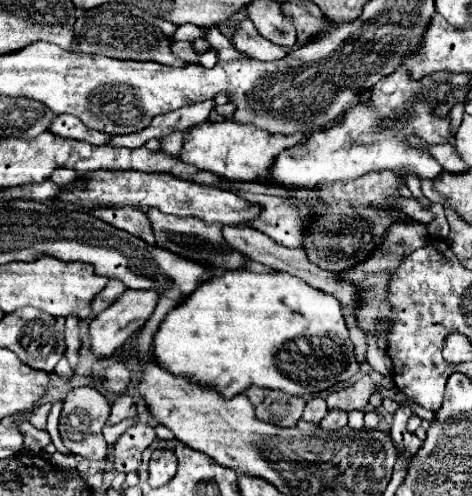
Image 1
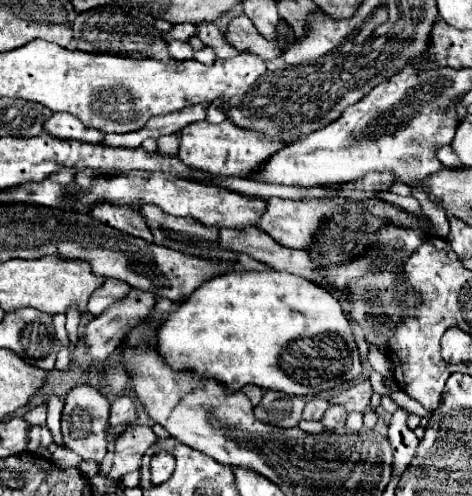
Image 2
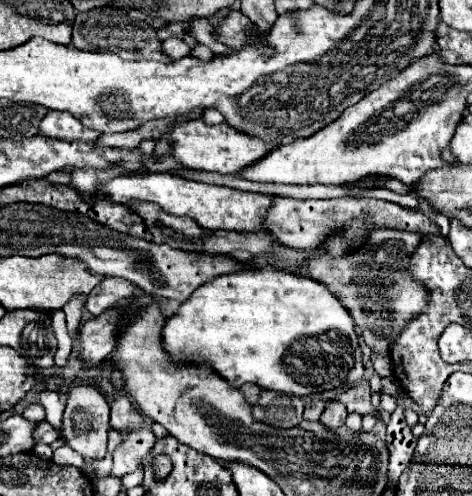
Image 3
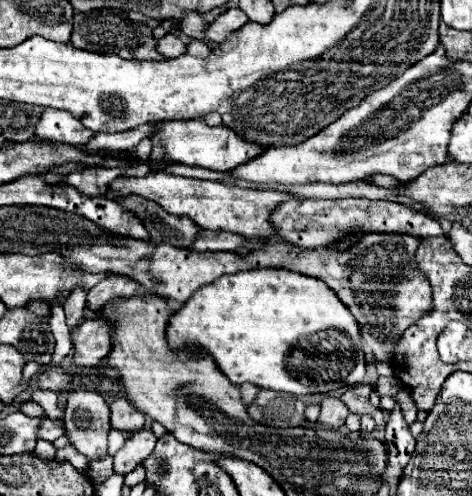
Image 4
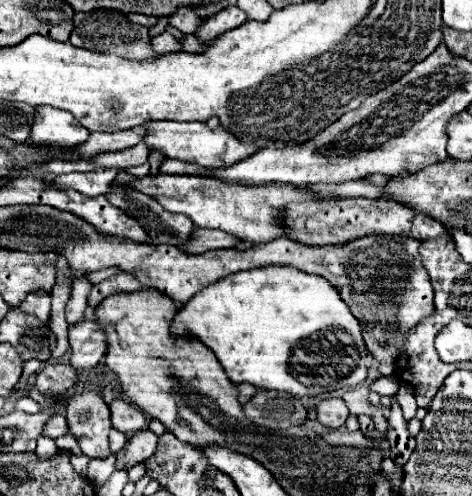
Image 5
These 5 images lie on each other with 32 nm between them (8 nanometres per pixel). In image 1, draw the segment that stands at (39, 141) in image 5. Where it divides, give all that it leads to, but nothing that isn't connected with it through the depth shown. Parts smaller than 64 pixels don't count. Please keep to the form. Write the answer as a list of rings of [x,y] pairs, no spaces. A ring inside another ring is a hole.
[[[60,114],[54,116],[50,128],[52,134],[60,136],[60,138],[72,138],[72,140],[84,140],[88,144],[96,144],[102,146],[108,142],[108,134],[104,132],[96,132],[86,128],[84,124],[80,124],[80,120],[76,120],[76,116],[68,116],[68,114]]]

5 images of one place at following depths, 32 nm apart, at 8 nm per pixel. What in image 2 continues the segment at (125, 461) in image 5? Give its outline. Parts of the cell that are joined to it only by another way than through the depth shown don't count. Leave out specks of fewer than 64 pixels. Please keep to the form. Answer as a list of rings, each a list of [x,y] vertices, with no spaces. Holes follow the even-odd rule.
[[[130,426],[126,428],[114,448],[114,466],[106,475],[108,478],[120,478],[128,472],[140,468],[144,452],[156,442],[156,434],[150,426]]]

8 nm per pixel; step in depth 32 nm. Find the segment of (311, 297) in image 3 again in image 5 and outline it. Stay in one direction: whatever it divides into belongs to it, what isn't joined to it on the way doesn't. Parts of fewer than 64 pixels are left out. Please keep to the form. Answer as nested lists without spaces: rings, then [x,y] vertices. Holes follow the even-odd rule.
[[[272,264],[268,268],[252,268],[252,270],[244,270],[244,272],[224,276],[216,284],[200,290],[190,302],[186,302],[180,308],[180,312],[176,314],[174,324],[172,324],[172,334],[174,332],[176,332],[176,336],[192,332],[192,336],[200,338],[208,348],[212,348],[232,382],[236,382],[236,384],[248,382],[248,384],[254,384],[256,388],[264,388],[264,390],[282,390],[282,392],[288,392],[296,398],[318,396],[318,394],[326,394],[326,392],[334,392],[334,390],[348,390],[348,388],[364,384],[366,376],[368,376],[368,370],[366,370],[368,352],[366,352],[366,344],[364,344],[364,338],[362,338],[362,328],[360,328],[360,322],[350,312],[348,304],[344,304],[344,300],[340,300],[340,292],[336,292],[336,288],[332,288],[332,284],[328,284],[328,280],[324,280],[324,276],[306,274],[306,272],[300,272],[298,268],[292,268],[292,266]]]

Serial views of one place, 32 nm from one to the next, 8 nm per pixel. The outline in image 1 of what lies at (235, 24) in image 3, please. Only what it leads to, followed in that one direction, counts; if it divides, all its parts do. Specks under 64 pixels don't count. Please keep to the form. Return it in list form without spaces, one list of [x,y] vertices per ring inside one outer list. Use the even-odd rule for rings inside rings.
[[[248,18],[234,26],[234,34],[230,40],[238,52],[248,54],[248,56],[258,58],[258,60],[264,60],[264,62],[278,60],[278,58],[284,58],[288,54],[288,48],[264,40]]]

